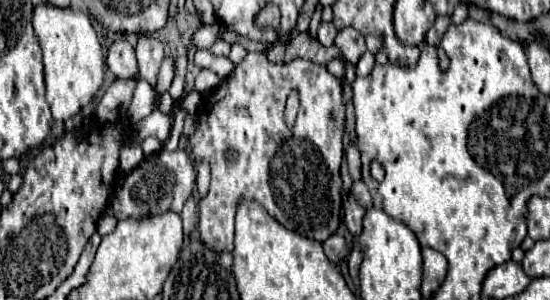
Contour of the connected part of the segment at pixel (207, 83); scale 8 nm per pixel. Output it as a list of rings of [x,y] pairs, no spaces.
[[[202,72],[202,74],[196,76],[196,90],[198,90],[200,94],[212,92],[212,90],[218,88],[220,84],[222,84],[222,80],[220,80],[216,74],[212,74],[212,72]]]

